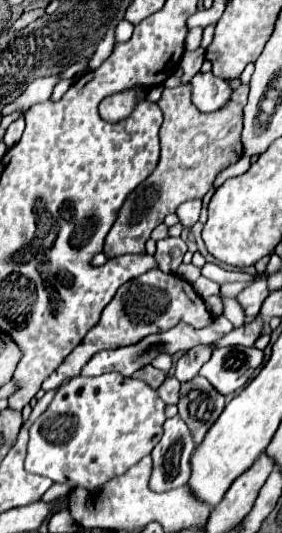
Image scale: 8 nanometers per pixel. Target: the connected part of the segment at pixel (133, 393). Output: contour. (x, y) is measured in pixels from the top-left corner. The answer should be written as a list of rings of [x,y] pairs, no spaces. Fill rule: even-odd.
[[[103,373],[99,377],[75,377],[63,385],[47,411],[29,429],[29,447],[25,467],[29,473],[45,475],[55,483],[65,483],[71,489],[95,489],[109,479],[123,475],[153,451],[163,435],[165,403],[145,381],[119,373]]]

